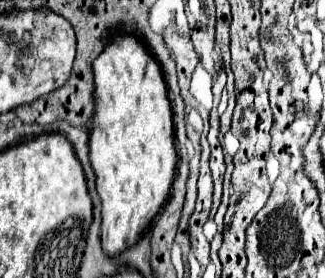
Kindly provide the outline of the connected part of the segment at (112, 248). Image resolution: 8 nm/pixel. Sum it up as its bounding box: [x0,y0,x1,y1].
[89,35,177,257]

